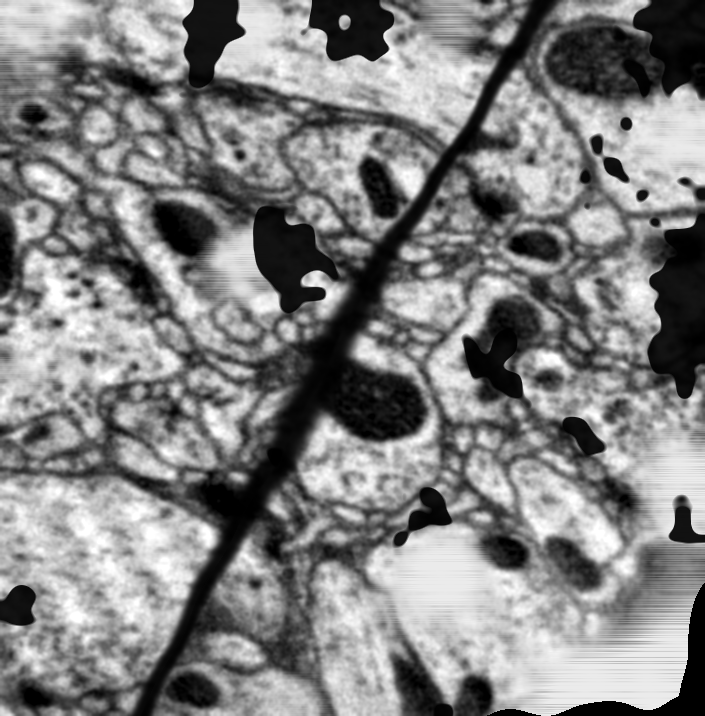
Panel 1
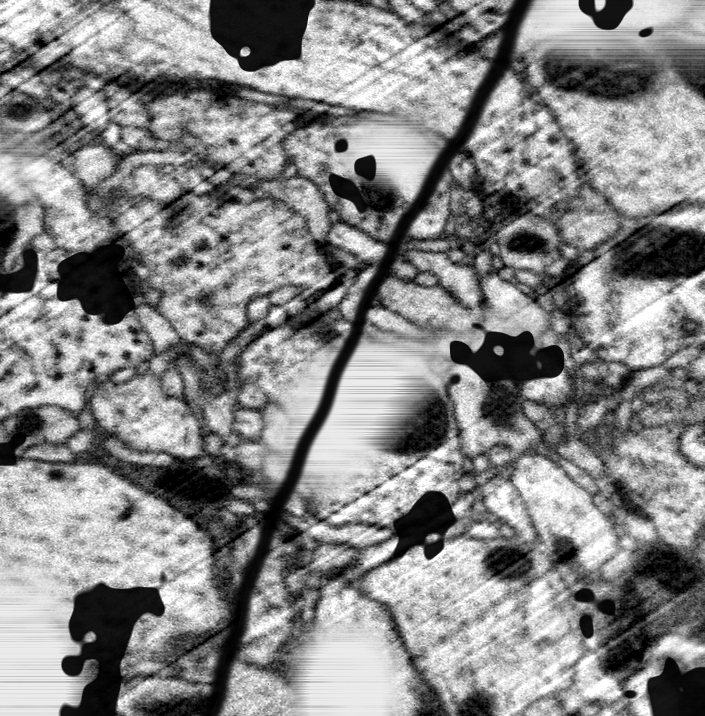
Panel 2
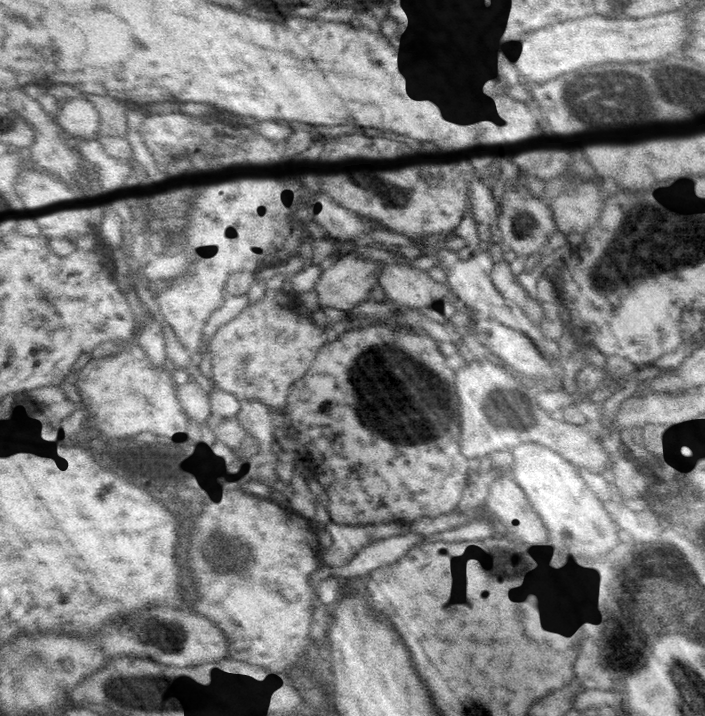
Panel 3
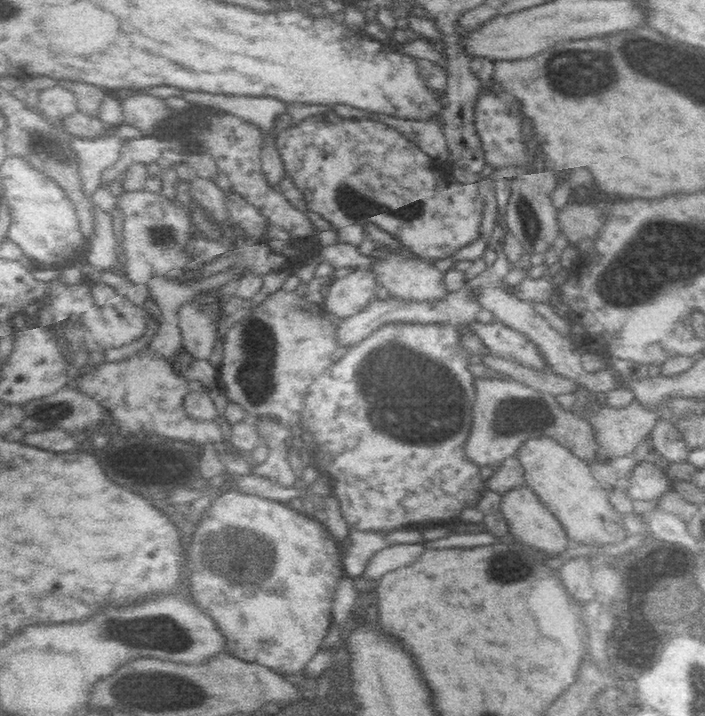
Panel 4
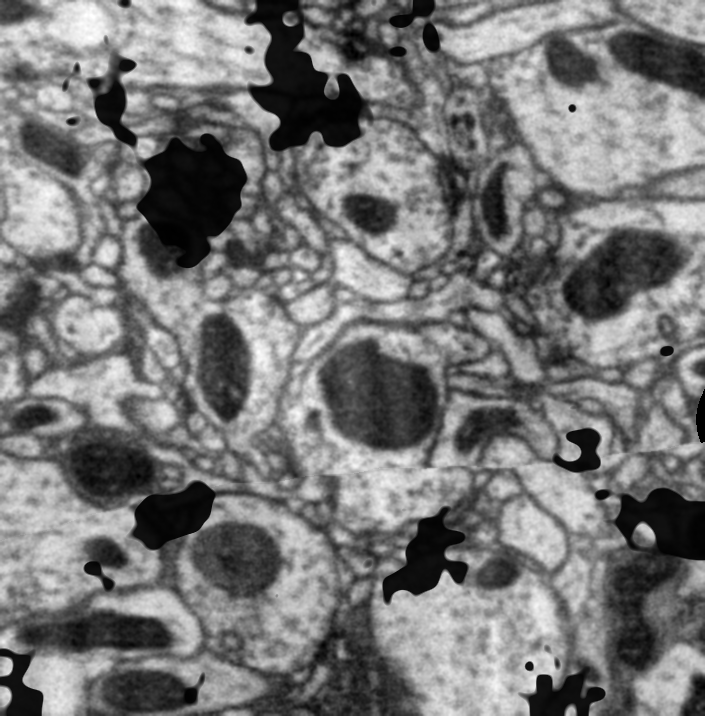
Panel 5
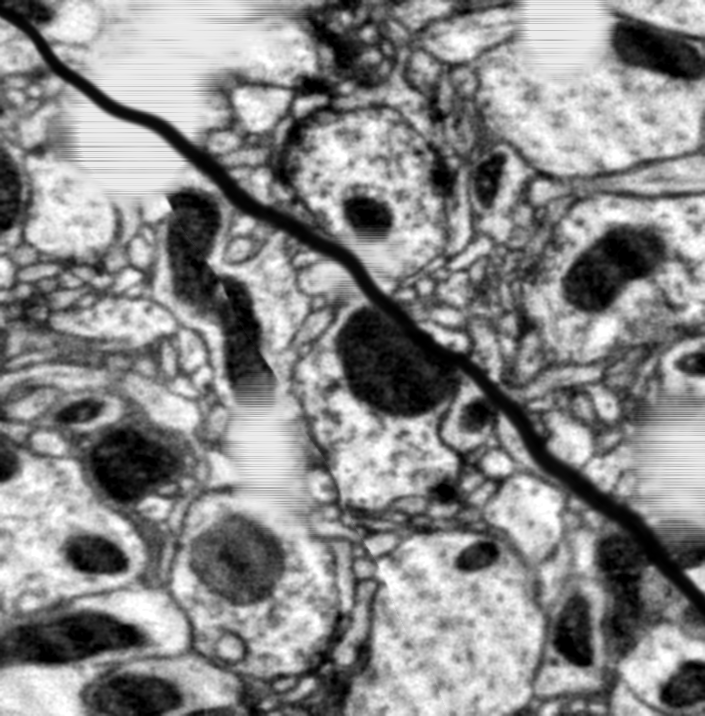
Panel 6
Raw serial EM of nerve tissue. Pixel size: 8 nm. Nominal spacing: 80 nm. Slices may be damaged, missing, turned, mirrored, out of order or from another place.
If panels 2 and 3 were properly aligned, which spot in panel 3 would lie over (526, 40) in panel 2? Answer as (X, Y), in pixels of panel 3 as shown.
(552, 73)

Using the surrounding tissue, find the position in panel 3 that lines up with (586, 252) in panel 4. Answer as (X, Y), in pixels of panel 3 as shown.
(569, 241)

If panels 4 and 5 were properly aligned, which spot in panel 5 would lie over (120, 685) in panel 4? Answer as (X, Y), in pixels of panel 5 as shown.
(118, 687)

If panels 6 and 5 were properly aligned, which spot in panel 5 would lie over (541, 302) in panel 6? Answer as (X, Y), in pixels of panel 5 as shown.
(544, 305)

